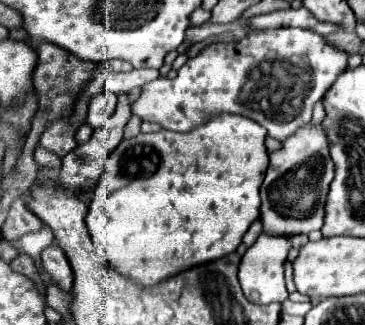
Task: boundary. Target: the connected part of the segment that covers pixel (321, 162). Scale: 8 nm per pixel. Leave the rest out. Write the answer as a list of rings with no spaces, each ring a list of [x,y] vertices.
[[[322,124],[302,126],[292,138],[282,142],[282,148],[268,152],[268,170],[260,188],[264,234],[294,236],[322,228],[328,186],[334,178],[334,162],[328,152],[328,138]]]

